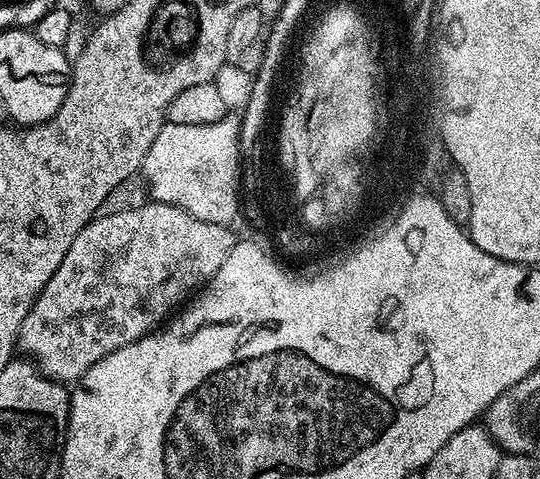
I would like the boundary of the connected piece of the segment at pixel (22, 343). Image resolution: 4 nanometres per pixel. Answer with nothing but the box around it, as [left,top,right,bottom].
[16,203,236,382]

